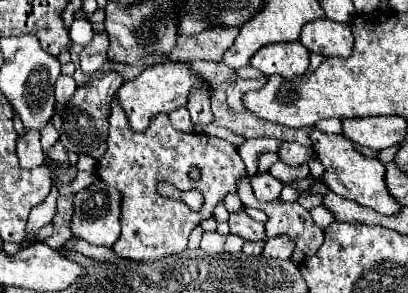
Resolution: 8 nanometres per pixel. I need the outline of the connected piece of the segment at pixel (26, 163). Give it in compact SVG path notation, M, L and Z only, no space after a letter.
M26 131L26 135L18 139L18 159L24 169L34 169L44 163L38 131Z

